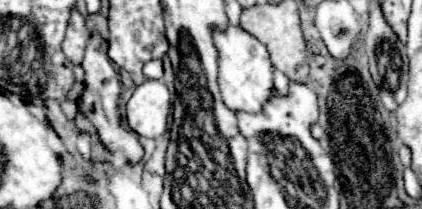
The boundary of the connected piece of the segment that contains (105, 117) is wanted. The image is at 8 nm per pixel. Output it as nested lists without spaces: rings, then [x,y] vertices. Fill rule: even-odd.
[[[91,35],[89,39],[89,45],[87,45],[87,51],[85,51],[85,59],[81,63],[81,67],[85,69],[85,89],[81,93],[81,111],[83,115],[93,123],[103,147],[111,153],[121,153],[123,159],[131,165],[137,165],[143,161],[143,155],[145,155],[145,149],[143,145],[139,143],[137,135],[127,131],[121,123],[121,111],[119,111],[119,103],[121,103],[121,77],[119,73],[113,69],[111,65],[111,59],[107,57],[107,53],[101,49],[101,37],[97,35]]]

